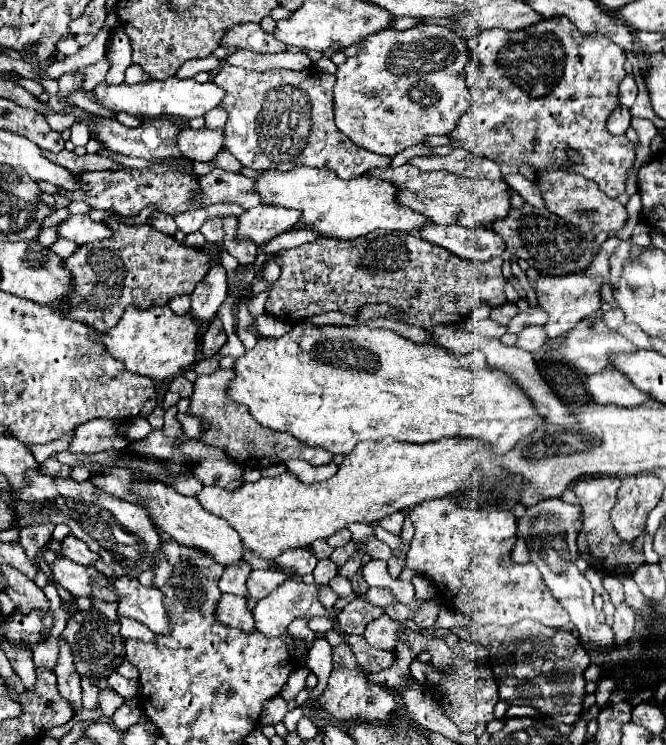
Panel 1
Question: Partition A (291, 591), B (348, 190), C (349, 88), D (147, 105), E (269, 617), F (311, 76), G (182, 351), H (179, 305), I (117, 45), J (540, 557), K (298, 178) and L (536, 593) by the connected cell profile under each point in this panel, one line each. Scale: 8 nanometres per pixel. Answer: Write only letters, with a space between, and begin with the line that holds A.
A E
B K
C
D
F
G
H
I
J
L

